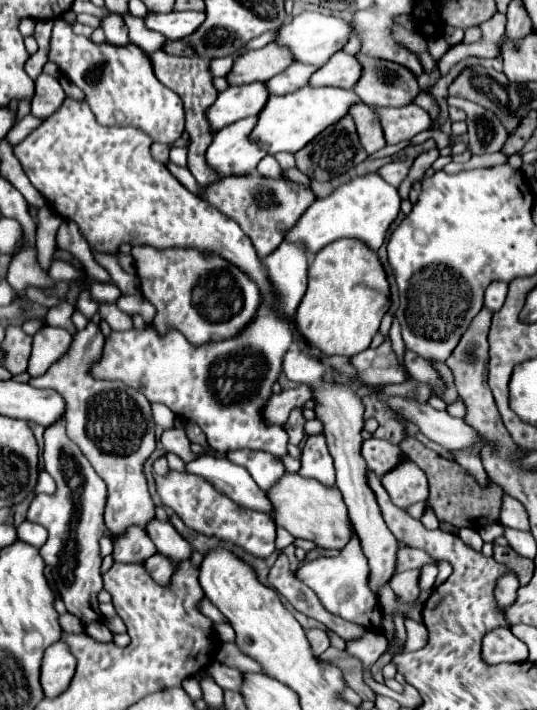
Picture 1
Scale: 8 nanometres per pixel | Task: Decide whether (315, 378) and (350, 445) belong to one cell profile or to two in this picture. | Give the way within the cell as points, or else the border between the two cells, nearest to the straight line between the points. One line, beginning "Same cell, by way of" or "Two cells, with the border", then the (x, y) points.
Same cell, by way of (338, 412)

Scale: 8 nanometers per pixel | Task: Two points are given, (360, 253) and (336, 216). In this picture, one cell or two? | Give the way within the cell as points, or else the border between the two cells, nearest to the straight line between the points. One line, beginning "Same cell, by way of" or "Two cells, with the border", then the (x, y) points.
Two cells, with the border (310, 257), (315, 256), (329, 243), (345, 237), (364, 241), (371, 249), (377, 252)

